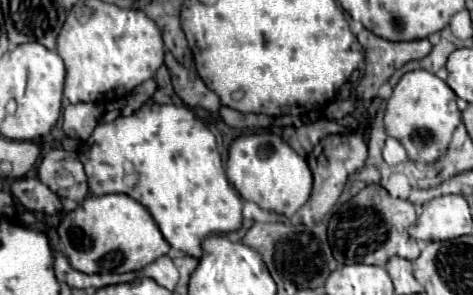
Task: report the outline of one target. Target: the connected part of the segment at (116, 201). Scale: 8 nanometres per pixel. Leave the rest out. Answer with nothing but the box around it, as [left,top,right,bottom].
[60,194,170,274]

